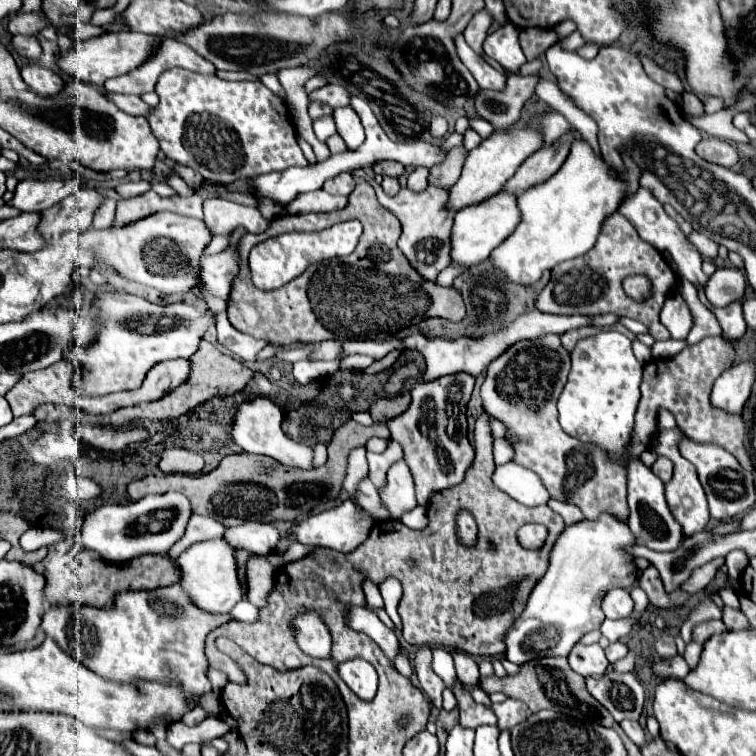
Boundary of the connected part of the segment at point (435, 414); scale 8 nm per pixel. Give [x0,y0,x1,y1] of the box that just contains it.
[387,374,474,506]

